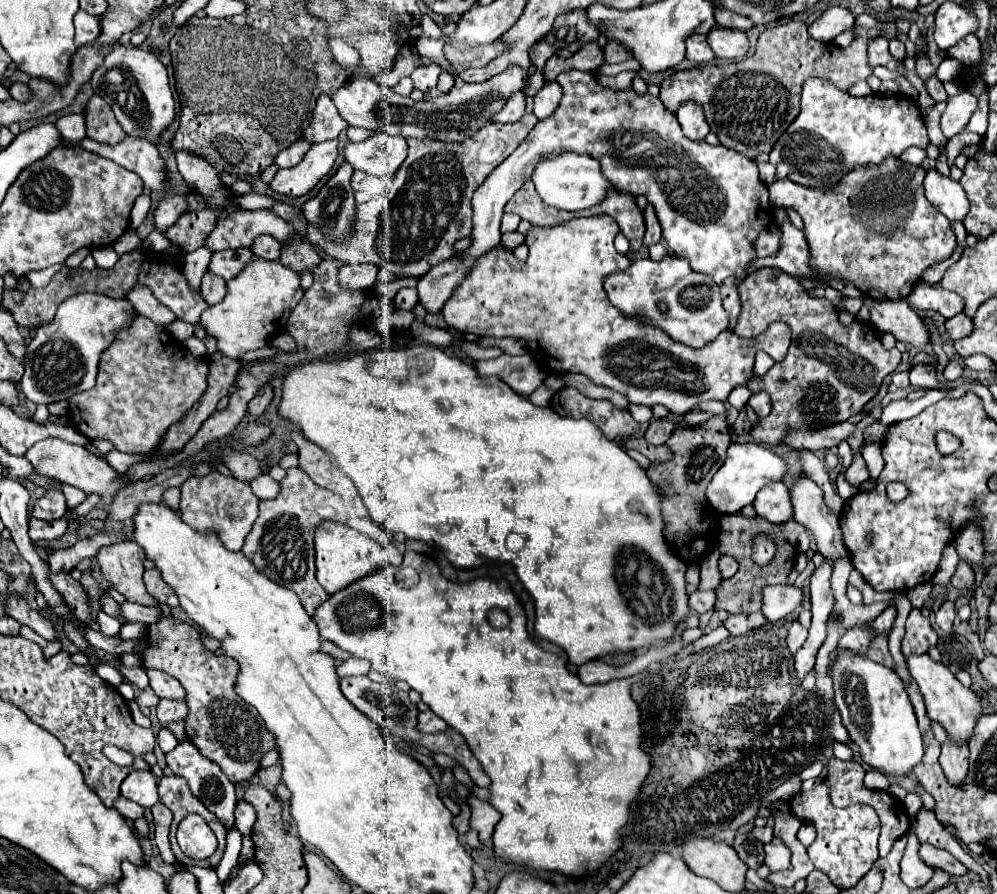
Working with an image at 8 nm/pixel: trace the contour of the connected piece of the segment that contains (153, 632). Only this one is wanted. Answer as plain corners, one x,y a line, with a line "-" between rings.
164,618
156,624
150,624
148,638
152,644
142,654
142,666
164,670
186,690
188,714
185,733
188,740
204,758
216,762
230,782
236,784
250,780
260,766
260,758
276,744
256,708
246,704
234,692
240,664
234,658
216,656
214,652
206,650
198,630
192,624
176,618

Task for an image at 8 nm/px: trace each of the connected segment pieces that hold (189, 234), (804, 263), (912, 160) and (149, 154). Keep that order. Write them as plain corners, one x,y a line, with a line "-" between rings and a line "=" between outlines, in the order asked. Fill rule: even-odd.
212,210
200,212
186,212
178,218
178,222
168,228
166,236
182,248
182,252
192,252
194,248
204,246
206,236
214,230
216,220
=
790,222
780,224
778,228
782,232
780,252
770,258
754,260
754,264
750,264
748,272
754,272
764,266
776,266
776,268
784,270
786,274
792,274
798,278
814,278
816,272
810,268
810,258
808,258
810,254
806,254
808,242
806,242
804,234
=
908,148
904,154
902,154
902,160
906,164
922,164
922,160
926,158
926,152
920,150
920,148
=
128,136
116,146
105,146
97,145
96,141
85,137
79,146
90,152
96,152
104,158
110,158
116,164
136,172
142,178
144,186
152,192
162,192
168,188
166,164
158,148
148,140
134,140
132,136

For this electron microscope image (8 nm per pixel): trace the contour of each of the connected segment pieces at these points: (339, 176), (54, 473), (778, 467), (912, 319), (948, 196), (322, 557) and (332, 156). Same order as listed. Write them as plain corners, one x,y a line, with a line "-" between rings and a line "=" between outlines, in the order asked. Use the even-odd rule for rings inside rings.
344,160
340,164
340,168
326,180
326,184
320,188
320,192
316,194
316,198
308,200
302,206
302,214
304,218
314,224
316,228
320,228
320,232
326,236
328,242
344,242
346,238
352,236
354,232
354,212
356,212
356,200
354,200
354,190
350,186
350,178
352,178
354,168
=
46,438
46,440
40,440
36,442
26,454
24,454
26,460
30,460
30,464
34,466
34,472
40,474
40,476
46,476
46,478
52,478
52,480
58,480
62,484
70,484
74,488
80,488
84,490
86,494
98,494
102,498
102,504
104,508
110,508
114,496
134,484
134,480
130,480
126,474
118,474
104,458
100,458
98,454
90,452
88,448
84,446
74,446
74,444
68,444
60,438
=
730,444
726,450
726,462
722,468
714,474
712,482
706,488
706,498
710,500
710,506
720,514
734,514
740,512
746,504
752,504
756,494
768,484
768,482
780,482
786,474
786,462
774,454
772,450
764,448
762,444
=
906,300
876,302
870,308
870,320
880,332
890,332
900,342
908,342
916,348
930,344
930,328
926,322
908,306
=
930,170
924,180
926,198
932,206
936,206
948,220
964,222
970,210
970,202
966,200
966,192
958,182
940,176
936,170
=
330,520
322,522
316,528
314,546
316,546
316,580
328,594
334,594
334,592
346,588
348,584
368,576
370,572
374,572
378,568
402,564
402,552
394,544
382,546
380,542
368,538
366,534
362,534
350,526
330,522
=
326,140
310,146
304,158
292,168
280,168
270,180
270,188
278,194
300,198
310,192
320,178
324,178
338,156
338,140

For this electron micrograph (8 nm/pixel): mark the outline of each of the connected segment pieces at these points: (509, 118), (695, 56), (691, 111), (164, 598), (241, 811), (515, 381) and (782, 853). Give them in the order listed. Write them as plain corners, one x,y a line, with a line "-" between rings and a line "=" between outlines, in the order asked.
524,92
512,94
512,96
506,100
504,108
492,116
492,120
494,120
494,122
506,122
506,124
508,124
508,122
516,122
518,118
522,118
522,116
524,116
524,106
526,106
524,98
526,98
=
694,34
686,40
686,58
694,60
698,64
708,64
712,62
716,56
712,52
712,48
706,42
706,36
702,34
=
682,104
682,110
676,112
676,118
682,126
682,132
690,140
704,140
710,132
708,122
704,118
704,112
698,108
698,104
=
152,568
152,570
146,570
144,572
144,582
146,582
146,588
148,592
162,604
166,606
178,606
178,598
174,594
174,590
162,580
162,574
158,568
=
240,800
236,804
236,822
238,822
238,828
242,834
250,834
255,822
256,822
256,812
251,804
246,802
246,800
=
530,353
476,362
474,368
482,376
498,376
520,396
530,396
544,382
544,368
=
774,836
772,842
764,844
764,852
766,852
766,866
772,870
772,872
778,872
778,870
786,870
790,866
790,850
786,848
786,844

